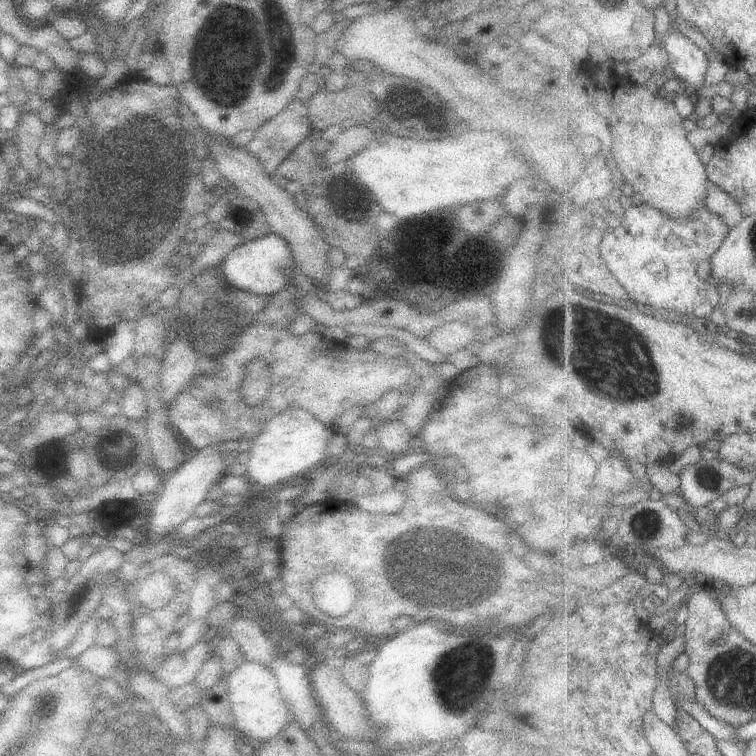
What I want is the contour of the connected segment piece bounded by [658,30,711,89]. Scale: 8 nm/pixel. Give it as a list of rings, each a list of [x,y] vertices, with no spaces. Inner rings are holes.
[[[672,30],[658,40],[661,42],[660,48],[667,51],[670,56],[670,74],[680,77],[686,84],[704,88],[711,63],[708,54],[694,40],[678,30]]]

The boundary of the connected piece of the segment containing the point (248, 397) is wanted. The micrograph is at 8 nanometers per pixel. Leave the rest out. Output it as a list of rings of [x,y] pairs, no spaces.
[[[256,357],[252,364],[244,370],[244,382],[242,382],[242,396],[248,406],[260,404],[270,390],[270,376],[268,374],[268,364],[262,357]]]

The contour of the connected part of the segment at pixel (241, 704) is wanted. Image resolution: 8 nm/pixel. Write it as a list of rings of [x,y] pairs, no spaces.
[[[245,660],[228,677],[227,691],[236,728],[252,740],[256,738],[260,742],[266,742],[274,738],[276,734],[280,734],[280,730],[284,730],[288,720],[293,718],[284,700],[280,698],[274,676],[262,666],[262,663]]]

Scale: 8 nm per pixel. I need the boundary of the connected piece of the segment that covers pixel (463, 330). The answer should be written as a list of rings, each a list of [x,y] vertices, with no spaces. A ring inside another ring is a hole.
[[[446,322],[428,334],[425,339],[430,346],[436,348],[442,355],[450,356],[462,350],[470,340],[474,340],[478,330],[461,322]]]

